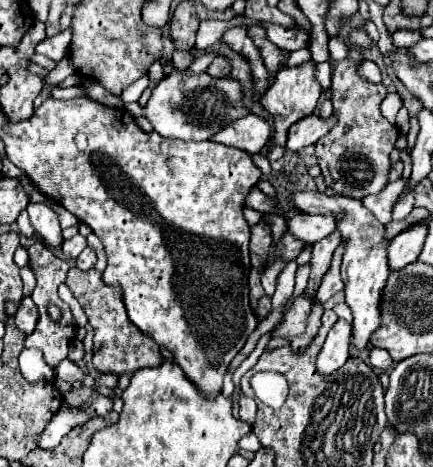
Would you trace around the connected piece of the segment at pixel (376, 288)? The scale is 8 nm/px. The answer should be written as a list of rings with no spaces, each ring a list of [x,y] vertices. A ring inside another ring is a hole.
[[[294,192],[292,202],[298,210],[306,214],[344,214],[340,218],[340,234],[346,242],[344,260],[342,260],[342,282],[346,292],[346,304],[352,310],[352,344],[356,348],[368,346],[372,332],[380,326],[380,292],[388,278],[388,246],[390,240],[386,238],[386,226],[378,222],[378,218],[360,202],[346,196],[326,196],[322,192]]]

